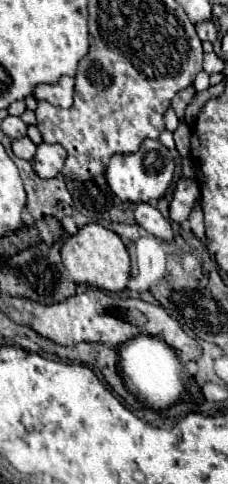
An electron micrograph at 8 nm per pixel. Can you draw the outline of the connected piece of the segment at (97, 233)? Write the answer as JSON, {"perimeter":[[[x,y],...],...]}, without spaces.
{"perimeter":[[[89,223],[81,227],[73,237],[67,239],[67,243],[61,249],[63,265],[69,271],[69,277],[77,285],[95,285],[103,291],[119,293],[127,287],[129,281],[129,253],[123,245],[121,237],[97,223]]]}

